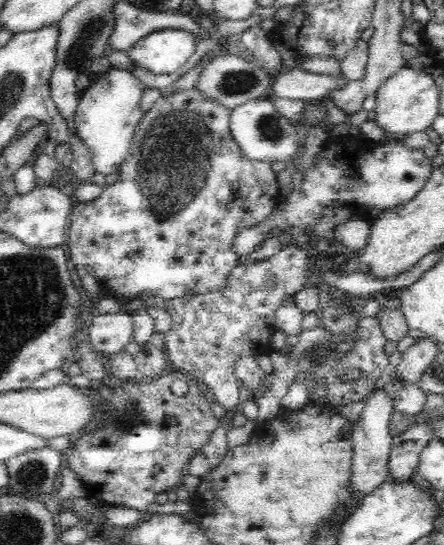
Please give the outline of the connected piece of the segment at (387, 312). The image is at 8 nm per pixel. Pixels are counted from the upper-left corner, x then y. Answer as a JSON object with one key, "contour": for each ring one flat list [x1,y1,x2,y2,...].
{"contour":[[401,288,391,290,390,295,385,300,381,300,383,312,379,323,386,336,386,342,391,342,391,344,403,340,405,336,408,336,407,330,409,330,407,321,401,312,399,290]]}

